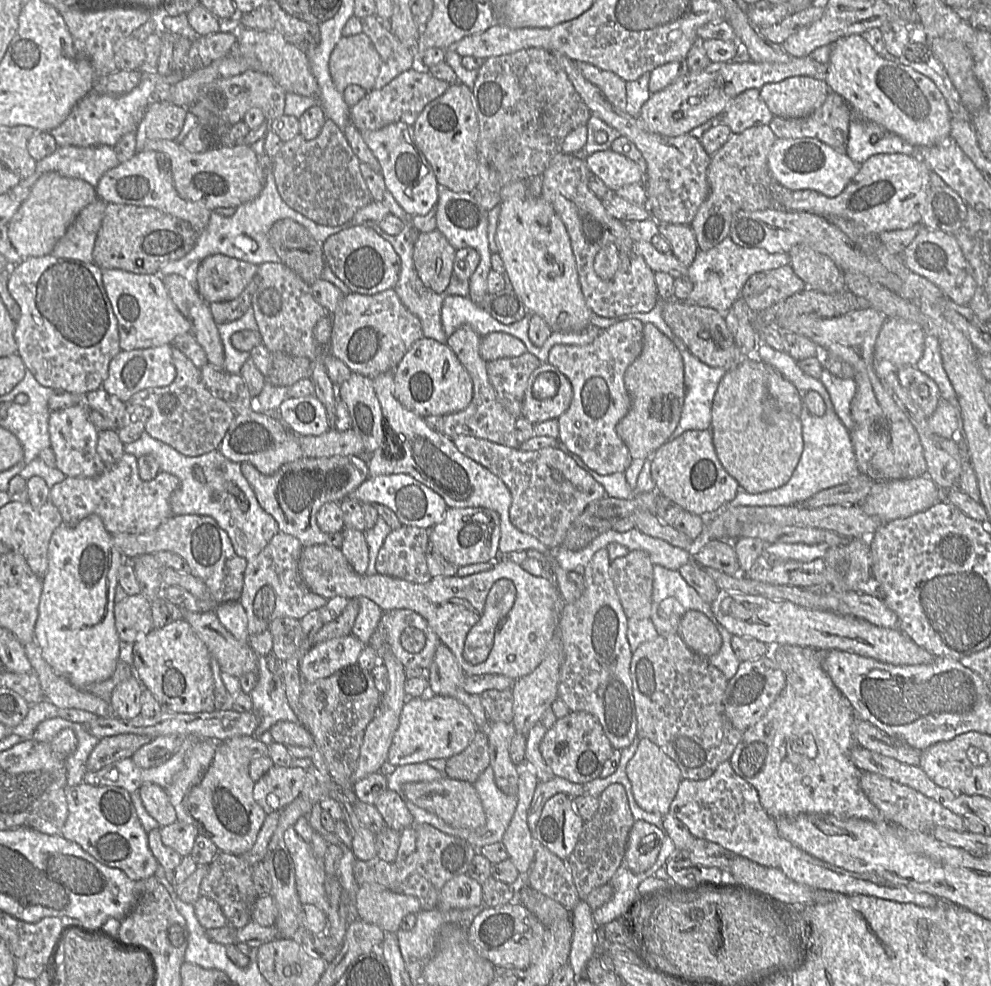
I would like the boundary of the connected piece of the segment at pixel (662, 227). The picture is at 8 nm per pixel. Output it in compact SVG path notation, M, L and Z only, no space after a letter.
M660 222L658 234L670 243L671 253L689 268L698 251L695 233L690 224Z

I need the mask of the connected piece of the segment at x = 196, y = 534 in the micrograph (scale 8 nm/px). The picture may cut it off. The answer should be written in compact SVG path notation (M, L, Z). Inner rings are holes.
M171 515L152 531L142 534L120 533L112 537L116 547L127 559L159 551L178 554L187 562L189 573L206 585L217 603L235 602L241 597L248 561L236 554L229 535L211 516Z

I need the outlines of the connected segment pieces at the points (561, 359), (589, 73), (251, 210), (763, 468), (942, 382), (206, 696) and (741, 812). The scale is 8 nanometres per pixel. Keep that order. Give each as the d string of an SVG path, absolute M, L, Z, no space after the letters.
M622 320L601 330L588 345L554 345L548 354L547 363L568 378L573 391L569 408L557 419L558 440L600 475L624 472L633 460L615 428L630 408L624 373L642 351L643 327L639 320Z
M577 61L584 78L596 86L617 109L625 111L627 105L626 81L613 72L602 70L592 64Z
M272 172L267 175L260 194L254 199L236 207L236 211L232 216L225 217L217 212L211 212L209 222L200 231L192 250L184 257L165 264L158 274L161 277L169 274L178 274L184 277L196 289L198 267L203 259L213 254L227 255L258 266L266 262L279 263L280 258L268 241L268 232L276 221L284 218L289 218L299 223L319 244L322 244L331 235L353 227L350 221L335 227L321 225L290 208L278 192Z
M755 356L737 363L720 381L711 408L710 431L717 457L727 473L738 482L740 489L750 494L763 493L784 485L791 478L804 447L800 417L782 417L777 424L762 420L763 403L768 395L766 365Z
M926 334L924 352L917 362L916 367L935 381L941 398L948 401L958 410L958 400L955 390L943 367L939 341L933 335Z
M184 620L153 628L133 643L132 667L144 689L149 690L162 712L199 713L216 709L211 654Z
M729 761L719 764L715 772L705 780L682 779L677 793L671 802L668 814L681 821L694 837L719 844L735 855L747 858L761 866L779 869L789 879L804 886L849 896L865 895L898 903L912 903L923 908L935 908L940 902L935 896L927 893L913 892L904 886L890 883L877 874L847 871L823 862L802 851L779 834L775 820L763 808L757 790L735 773Z

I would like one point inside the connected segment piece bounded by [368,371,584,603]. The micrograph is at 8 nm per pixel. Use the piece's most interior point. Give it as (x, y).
(429, 456)

